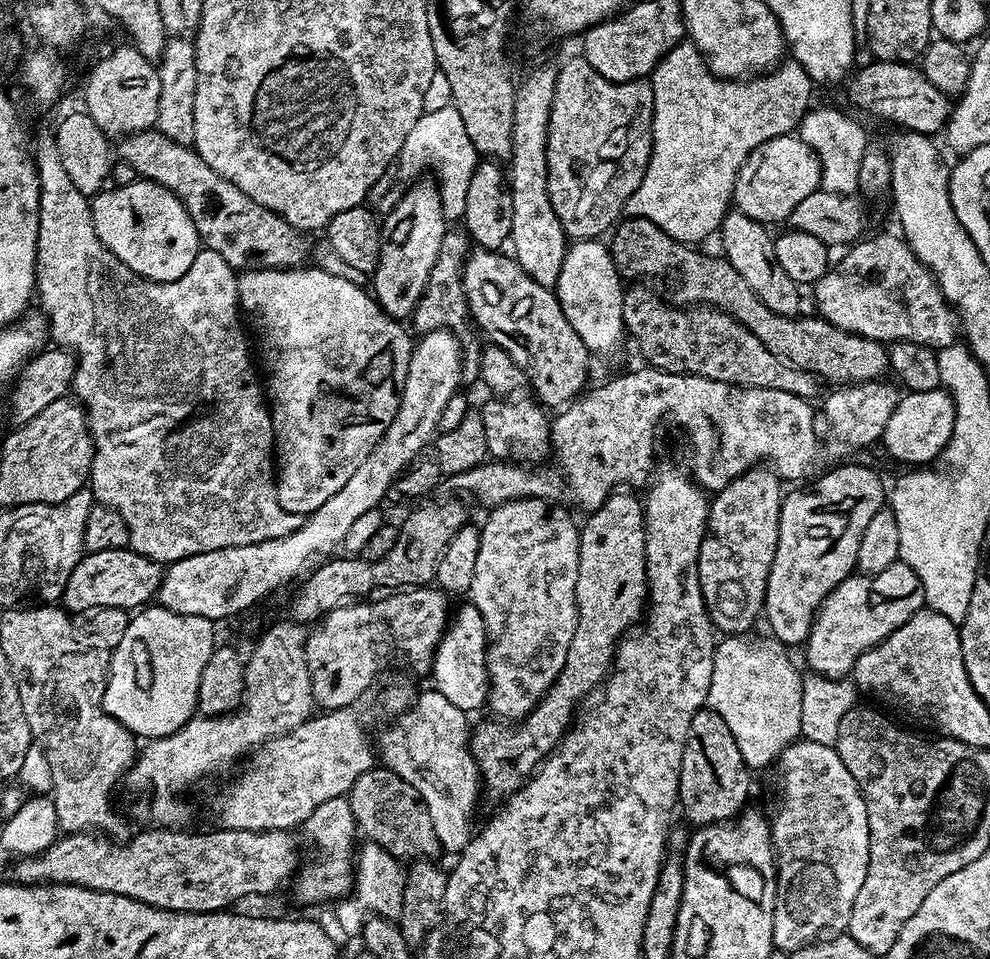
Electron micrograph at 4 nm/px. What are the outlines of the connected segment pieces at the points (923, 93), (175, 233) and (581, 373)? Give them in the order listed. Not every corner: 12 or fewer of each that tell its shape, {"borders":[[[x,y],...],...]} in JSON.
{"borders":[[[873,59],[850,78],[866,111],[945,131],[950,97],[919,67]],[[137,178],[91,197],[98,238],[170,282],[200,235],[172,189]],[[515,256],[462,261],[471,319],[552,410],[589,350]]]}

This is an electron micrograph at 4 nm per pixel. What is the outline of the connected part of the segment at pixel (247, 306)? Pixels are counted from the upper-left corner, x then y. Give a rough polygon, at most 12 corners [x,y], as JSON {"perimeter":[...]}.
{"perimeter":[[319,266],[236,278],[307,517],[400,409],[414,340]]}

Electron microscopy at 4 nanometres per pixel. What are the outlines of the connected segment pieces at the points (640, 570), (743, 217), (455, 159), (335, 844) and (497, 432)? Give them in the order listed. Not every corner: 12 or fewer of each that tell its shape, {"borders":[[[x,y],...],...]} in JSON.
{"borders":[[[613,491],[580,528],[574,638],[517,724],[471,729],[487,795],[524,785],[645,615],[644,506]],[[729,210],[722,255],[774,314],[801,315],[801,285],[773,233]],[[425,111],[406,134],[398,168],[433,160],[449,221],[466,210],[478,153],[462,114]],[[347,799],[322,802],[302,832],[316,847],[295,877],[304,904],[336,902],[354,879]],[[488,398],[479,409],[493,461],[536,466],[551,423],[535,399]]]}

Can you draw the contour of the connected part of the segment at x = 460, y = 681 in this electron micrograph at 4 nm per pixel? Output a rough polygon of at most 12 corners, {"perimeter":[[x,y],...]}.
{"perimeter":[[471,602],[432,658],[435,691],[469,714],[488,698],[488,639]]}

